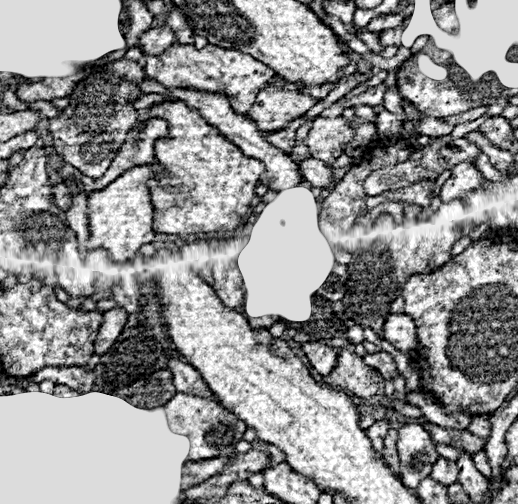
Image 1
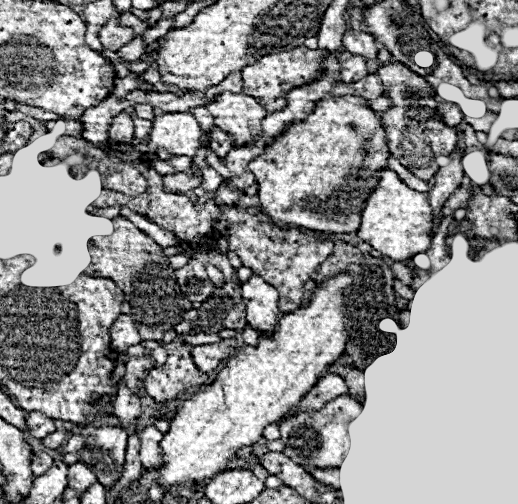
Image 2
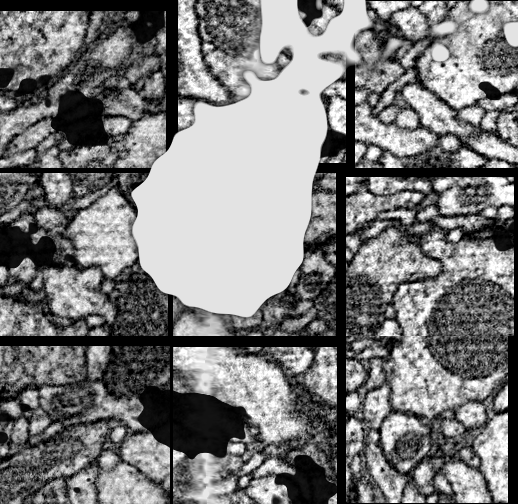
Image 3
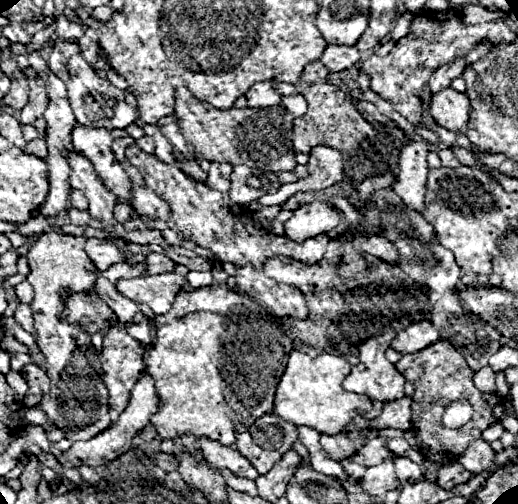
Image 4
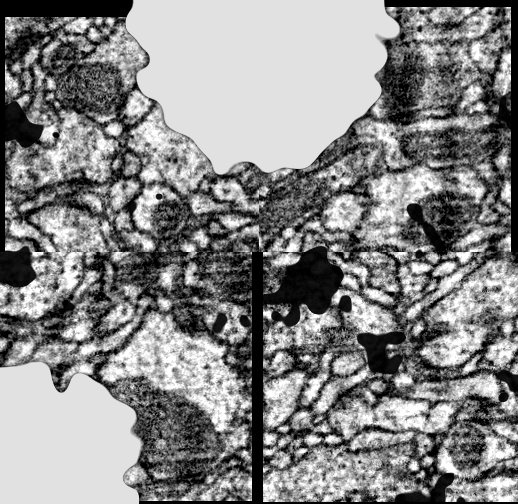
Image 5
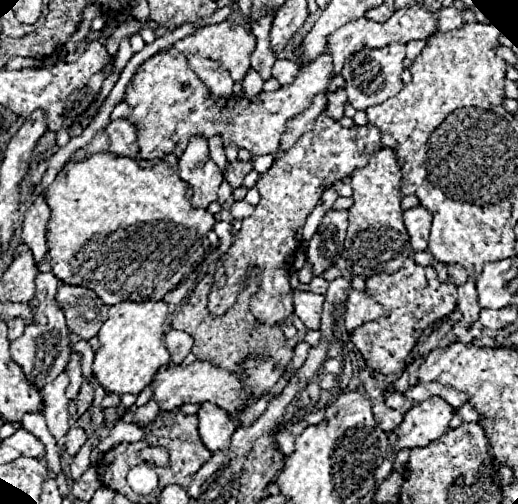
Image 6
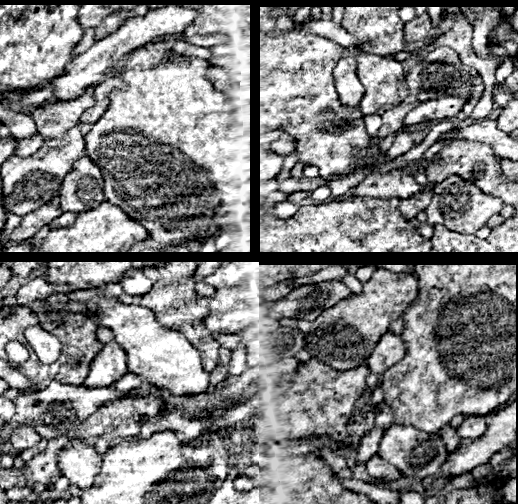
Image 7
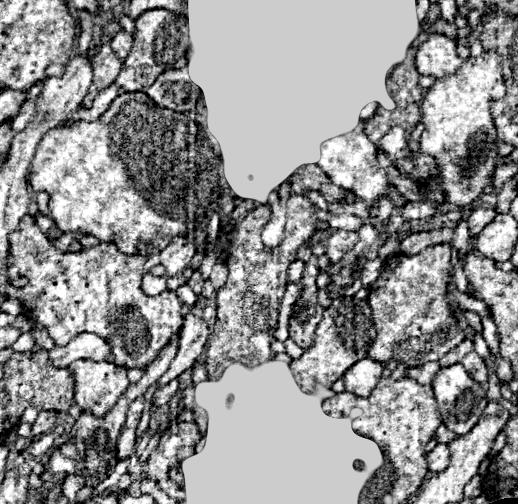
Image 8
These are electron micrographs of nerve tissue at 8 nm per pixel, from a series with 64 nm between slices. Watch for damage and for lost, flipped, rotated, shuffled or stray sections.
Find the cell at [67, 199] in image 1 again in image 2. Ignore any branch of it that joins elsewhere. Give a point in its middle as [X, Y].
[459, 200]

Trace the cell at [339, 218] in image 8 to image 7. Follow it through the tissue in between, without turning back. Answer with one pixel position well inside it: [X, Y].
[237, 366]

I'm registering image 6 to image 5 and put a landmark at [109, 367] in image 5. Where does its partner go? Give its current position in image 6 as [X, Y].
[64, 256]

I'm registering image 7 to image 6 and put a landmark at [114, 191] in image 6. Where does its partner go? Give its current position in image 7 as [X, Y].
[188, 119]

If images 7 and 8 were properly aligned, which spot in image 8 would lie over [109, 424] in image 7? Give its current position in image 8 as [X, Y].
[405, 93]

